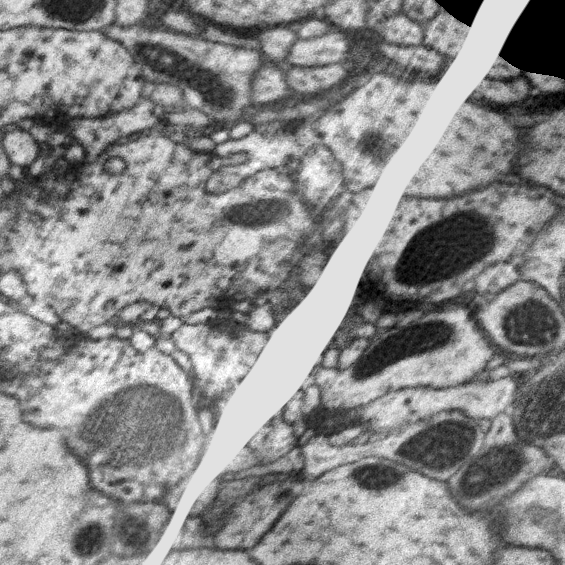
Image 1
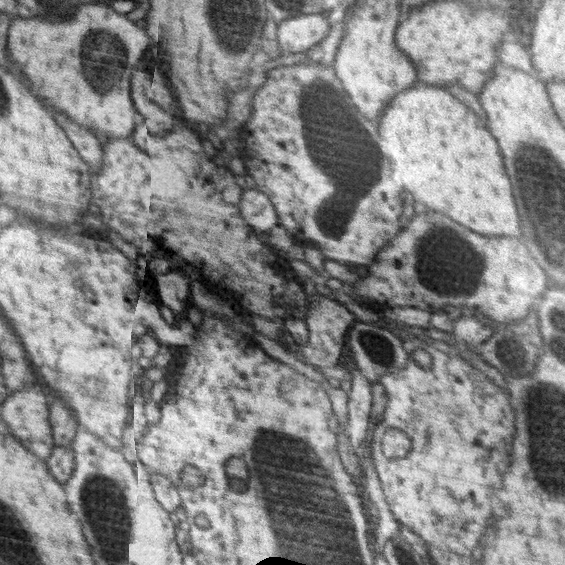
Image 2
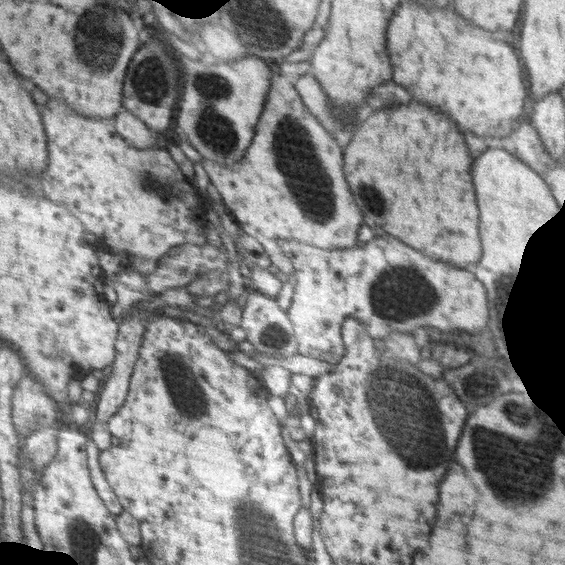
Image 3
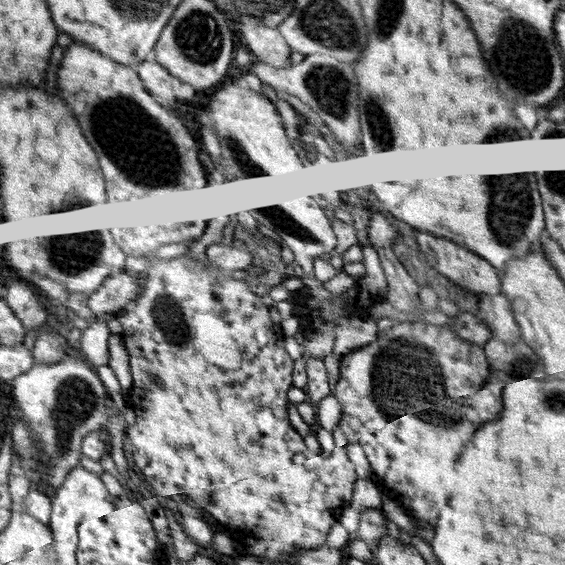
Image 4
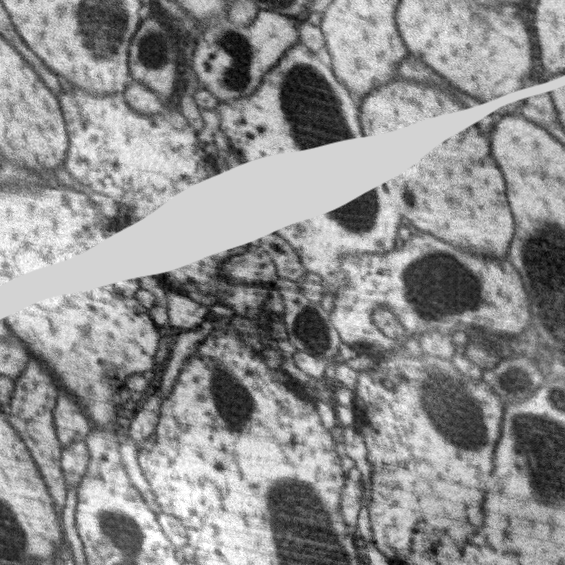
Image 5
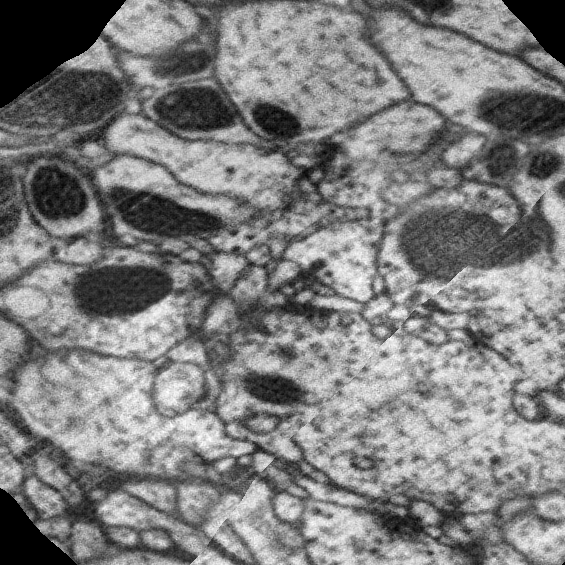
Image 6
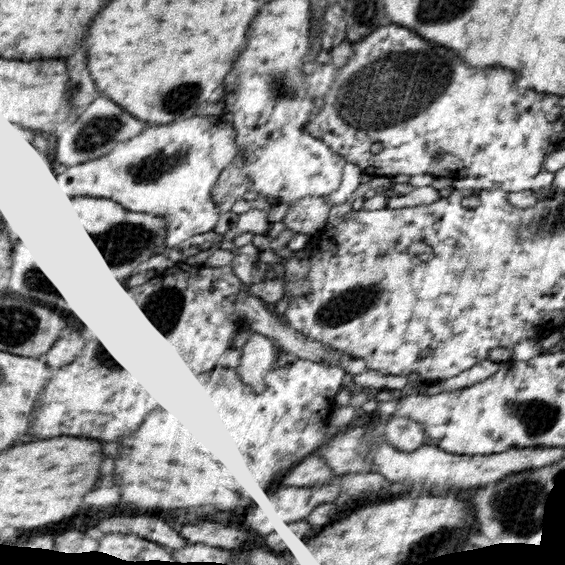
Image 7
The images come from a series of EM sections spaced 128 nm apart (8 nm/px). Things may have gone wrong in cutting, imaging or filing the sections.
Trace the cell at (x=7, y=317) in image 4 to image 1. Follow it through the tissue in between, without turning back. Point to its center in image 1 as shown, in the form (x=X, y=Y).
(x=306, y=53)

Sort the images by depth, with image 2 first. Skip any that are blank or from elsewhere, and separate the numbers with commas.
2, 5, 3, 7, 6, 1, 4

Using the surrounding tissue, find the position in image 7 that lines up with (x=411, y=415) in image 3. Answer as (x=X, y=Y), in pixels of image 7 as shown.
(x=401, y=80)

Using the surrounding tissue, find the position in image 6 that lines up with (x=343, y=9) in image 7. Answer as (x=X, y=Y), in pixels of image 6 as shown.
(x=484, y=155)

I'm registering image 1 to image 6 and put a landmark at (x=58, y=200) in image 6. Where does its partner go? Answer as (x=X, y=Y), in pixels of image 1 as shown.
(x=522, y=307)

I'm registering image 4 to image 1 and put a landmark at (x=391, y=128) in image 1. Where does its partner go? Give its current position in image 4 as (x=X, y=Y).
(x=51, y=240)

